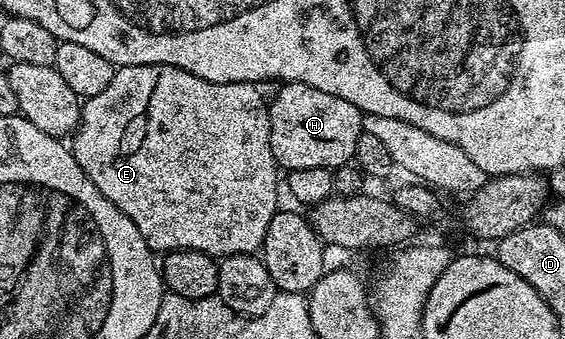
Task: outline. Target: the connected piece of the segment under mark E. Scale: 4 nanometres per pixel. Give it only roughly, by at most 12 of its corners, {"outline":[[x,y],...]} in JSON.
{"outline":[[116,70],[69,139],[156,253],[254,255],[269,103]]}

